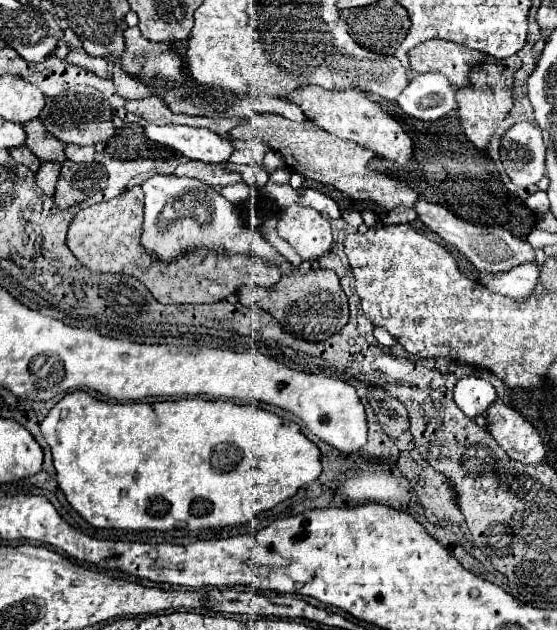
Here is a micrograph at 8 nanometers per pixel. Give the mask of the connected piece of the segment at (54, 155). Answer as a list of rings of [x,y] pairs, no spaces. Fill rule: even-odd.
[[[39,119],[25,123],[25,133],[27,133],[25,145],[35,153],[37,159],[57,161],[57,163],[63,163],[67,159],[63,151],[65,145],[59,139],[55,139],[53,135],[49,135]]]

